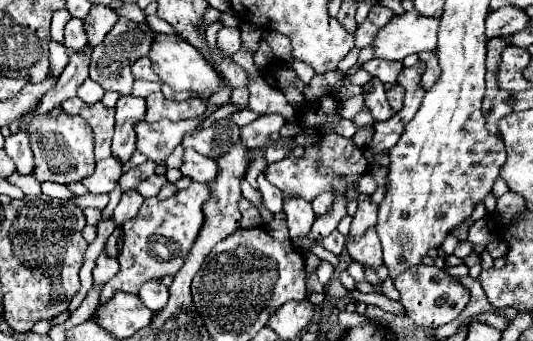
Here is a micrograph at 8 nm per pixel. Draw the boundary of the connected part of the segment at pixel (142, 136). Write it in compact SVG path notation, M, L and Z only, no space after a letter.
M203 117L197 121L169 121L161 119L157 123L147 123L141 121L135 131L137 131L137 149L151 161L165 161L171 151L181 143L187 131L195 131L195 127L203 121Z

